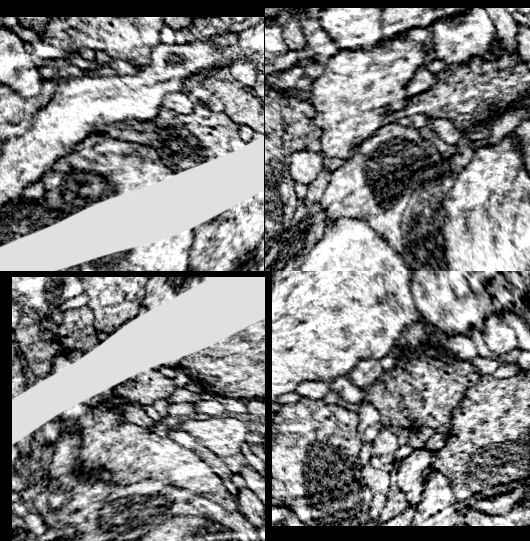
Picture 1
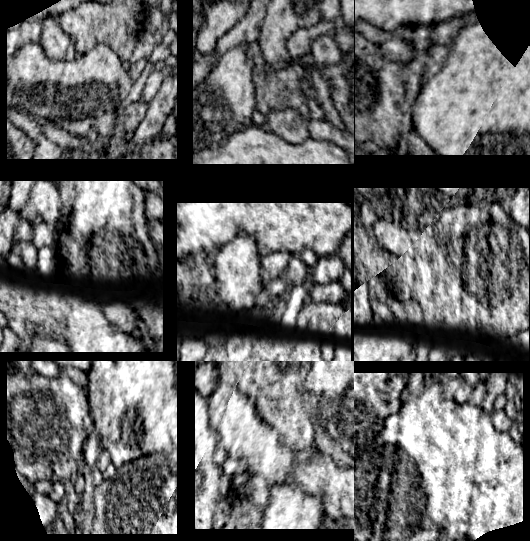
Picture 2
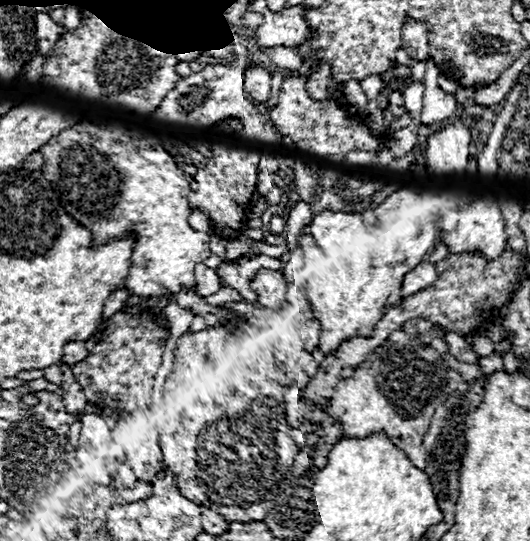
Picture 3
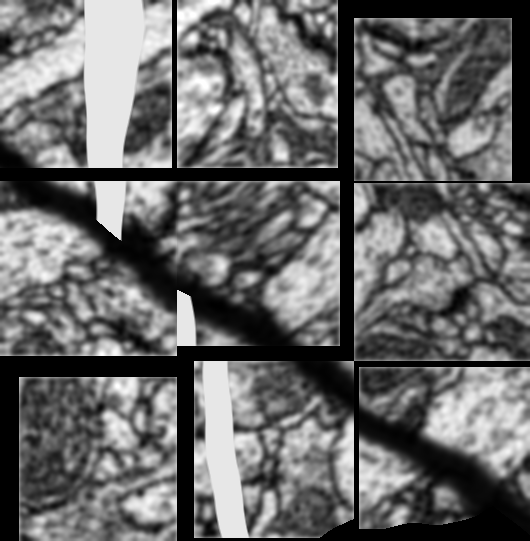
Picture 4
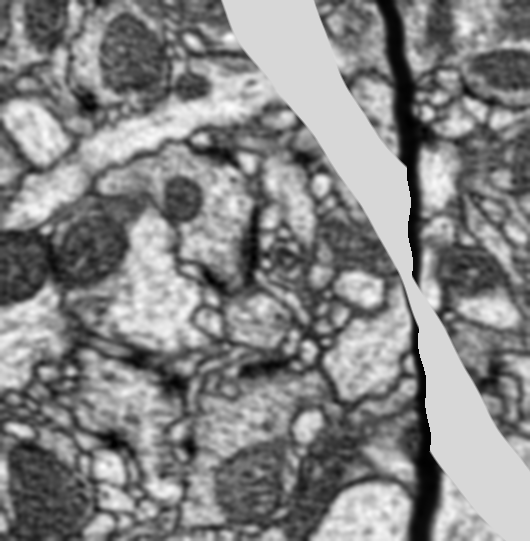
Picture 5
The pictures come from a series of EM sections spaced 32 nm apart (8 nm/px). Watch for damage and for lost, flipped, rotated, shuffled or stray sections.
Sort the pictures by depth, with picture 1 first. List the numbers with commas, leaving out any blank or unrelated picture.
1, 3, 4, 5, 2

